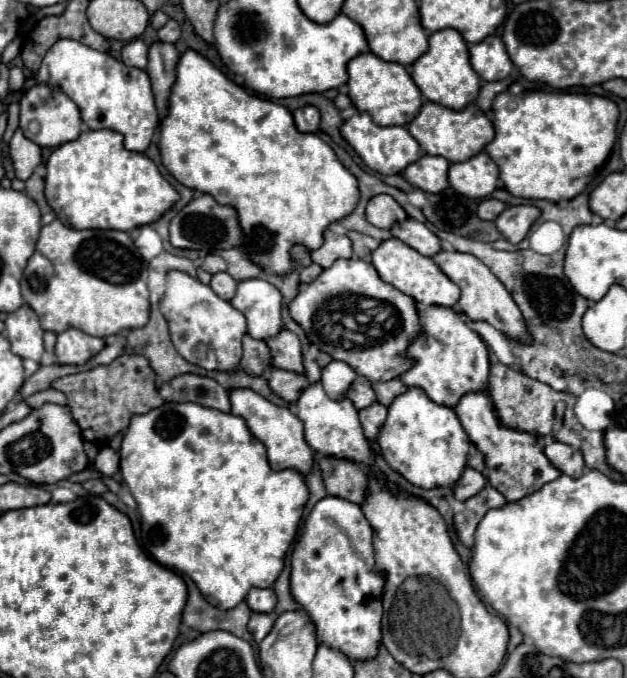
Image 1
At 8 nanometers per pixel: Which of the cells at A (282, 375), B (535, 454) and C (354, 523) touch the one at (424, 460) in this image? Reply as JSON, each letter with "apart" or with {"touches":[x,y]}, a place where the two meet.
{"A":"apart","B":{"touches":[462,426]},"C":"apart"}

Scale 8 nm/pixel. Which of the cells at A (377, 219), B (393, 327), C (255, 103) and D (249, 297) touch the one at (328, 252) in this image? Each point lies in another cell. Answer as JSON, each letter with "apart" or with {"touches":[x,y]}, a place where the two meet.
{"A":"apart","B":{"touches":[334,261]},"C":{"touches":[322,241]},"D":"apart"}

